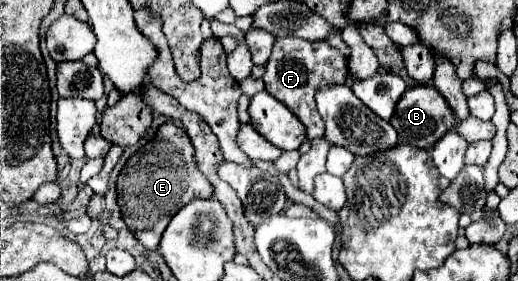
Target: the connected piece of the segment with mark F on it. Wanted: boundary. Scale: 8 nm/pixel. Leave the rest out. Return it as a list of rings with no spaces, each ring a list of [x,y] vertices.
[[[280,37],[276,39],[274,47],[272,47],[272,55],[266,63],[266,73],[262,77],[266,91],[276,97],[278,101],[282,101],[306,127],[308,131],[308,139],[312,137],[320,137],[320,133],[324,135],[324,123],[316,111],[316,103],[314,103],[314,93],[316,87],[324,81],[328,83],[344,83],[348,71],[348,59],[342,51],[338,51],[336,47],[332,47],[326,41],[304,41],[298,37]]]

